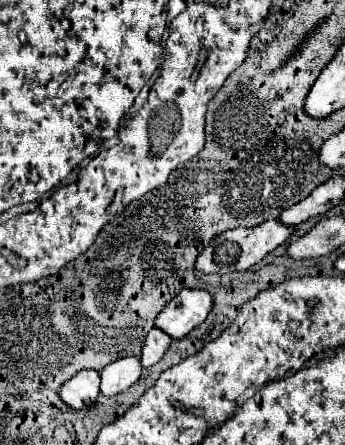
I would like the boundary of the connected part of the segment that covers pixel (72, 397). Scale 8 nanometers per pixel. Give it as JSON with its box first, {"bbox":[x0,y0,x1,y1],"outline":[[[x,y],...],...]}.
{"bbox":[58,370,100,410],"outline":[[[80,370],[70,380],[66,380],[58,390],[62,402],[74,410],[92,406],[98,394],[100,394],[100,374],[94,370]]]}

